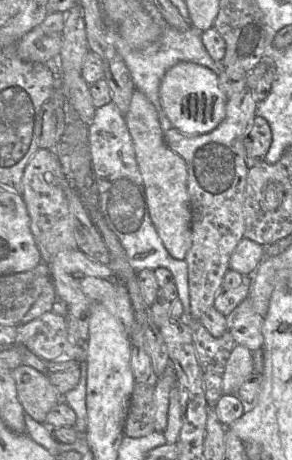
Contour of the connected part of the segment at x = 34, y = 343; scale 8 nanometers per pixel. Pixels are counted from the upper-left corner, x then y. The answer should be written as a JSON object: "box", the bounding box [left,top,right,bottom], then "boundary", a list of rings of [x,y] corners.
{"box":[16,311,85,362],"boundary":[[[51,311],[29,323],[19,324],[16,343],[44,361],[70,357],[81,362],[85,358],[85,348],[79,348],[69,340],[64,316]]]}

